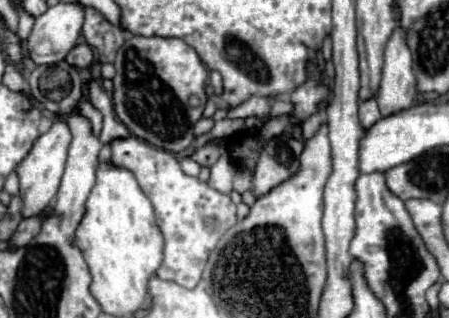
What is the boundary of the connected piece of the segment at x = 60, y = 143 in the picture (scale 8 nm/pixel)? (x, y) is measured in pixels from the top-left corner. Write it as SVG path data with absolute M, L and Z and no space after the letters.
M55 119L51 129L33 143L33 149L29 151L29 155L19 163L19 167L17 167L19 195L25 203L25 211L23 211L25 217L33 217L33 215L39 215L41 211L45 211L51 205L53 197L57 195L57 189L61 183L61 173L65 169L65 157L67 157L69 143L71 143L69 127L65 125L65 121Z

